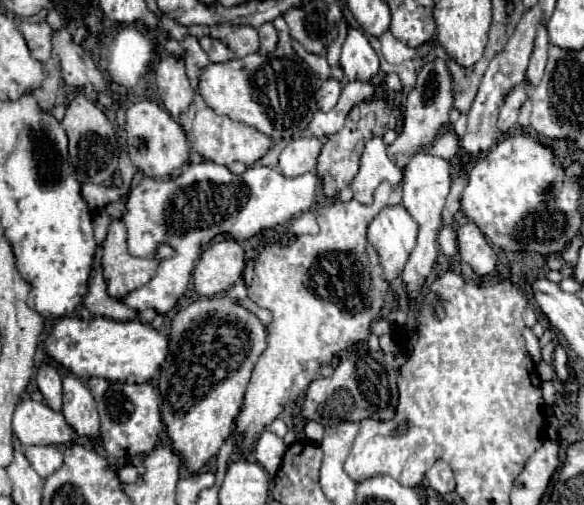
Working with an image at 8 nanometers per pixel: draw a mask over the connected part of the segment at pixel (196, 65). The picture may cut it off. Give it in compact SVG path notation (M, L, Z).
M195 36L183 38L183 60L185 60L185 68L187 68L187 76L191 80L191 86L197 88L199 72L209 64L209 58L207 58L205 50L199 46L199 40Z

